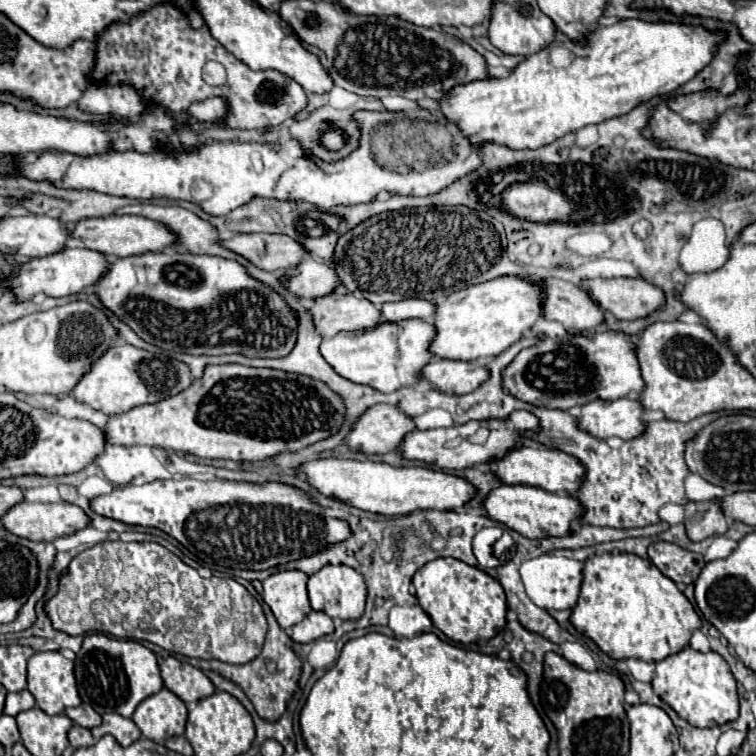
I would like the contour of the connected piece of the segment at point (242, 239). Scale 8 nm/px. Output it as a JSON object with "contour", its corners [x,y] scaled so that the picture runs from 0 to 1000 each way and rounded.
{"contour":[[[321,308],[295,319],[295,324],[351,358],[374,358],[382,353],[388,356],[406,337],[401,321],[369,308]]]}

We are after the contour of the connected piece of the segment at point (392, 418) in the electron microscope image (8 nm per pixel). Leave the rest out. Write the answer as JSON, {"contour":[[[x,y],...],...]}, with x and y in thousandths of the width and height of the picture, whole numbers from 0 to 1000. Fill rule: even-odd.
{"contour":[[[493,536],[478,549],[478,557],[459,578],[459,589],[467,597],[485,602],[507,602],[522,597],[533,578],[549,567],[546,552],[536,549],[520,536]]]}

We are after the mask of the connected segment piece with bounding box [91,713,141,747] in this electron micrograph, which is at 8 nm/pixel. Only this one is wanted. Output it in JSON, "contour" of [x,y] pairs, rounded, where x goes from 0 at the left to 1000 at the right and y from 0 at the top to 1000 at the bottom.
{"contour":[[[139,943],[139,946],[136,946],[136,956],[134,956],[131,962],[123,962],[120,970],[123,970],[126,980],[144,970],[144,972],[149,972],[149,975],[157,980],[157,985],[163,985],[163,988],[173,985],[176,980],[181,980],[181,978],[187,975],[184,962],[181,962],[173,951],[160,948],[157,943]]]}

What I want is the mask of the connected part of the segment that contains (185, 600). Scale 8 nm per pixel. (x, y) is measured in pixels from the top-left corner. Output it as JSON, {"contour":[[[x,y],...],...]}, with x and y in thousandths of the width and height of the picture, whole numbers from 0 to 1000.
{"contour":[[[139,716],[112,726],[94,742],[81,766],[78,784],[62,798],[62,811],[70,829],[91,840],[144,837],[160,845],[200,848],[245,869],[290,872],[308,880],[335,874],[345,864],[353,837],[353,819],[345,798],[319,771],[290,763],[271,766],[210,718]]]}

